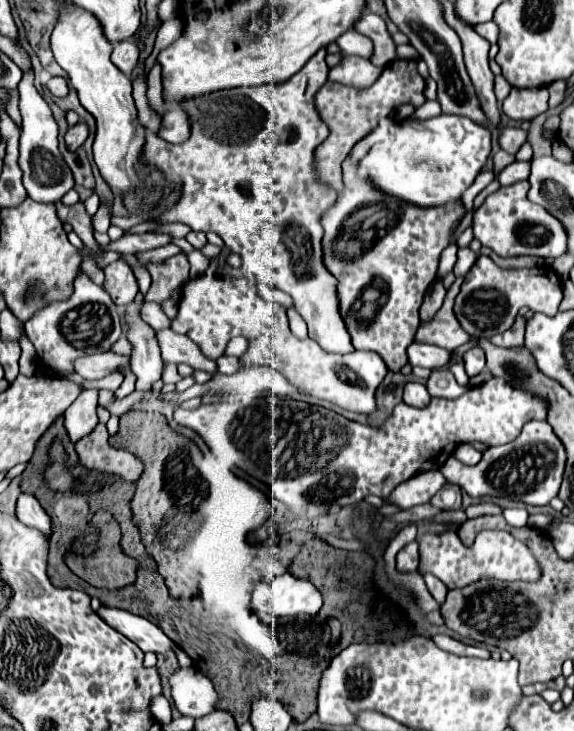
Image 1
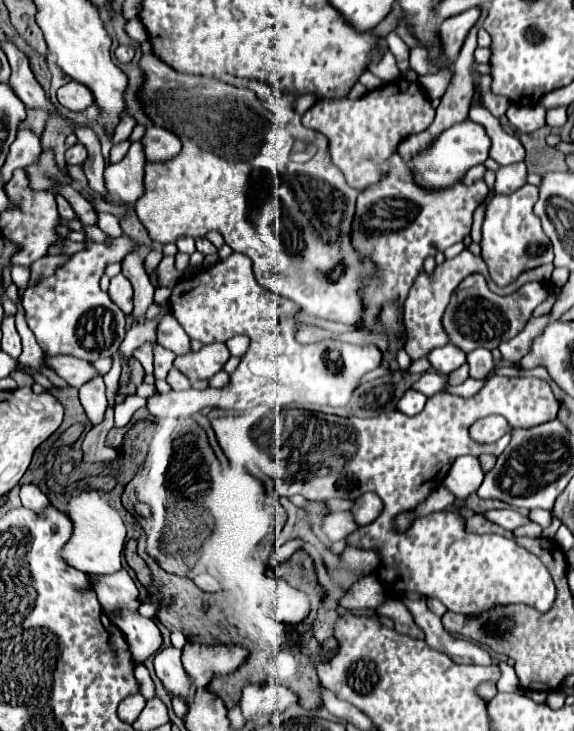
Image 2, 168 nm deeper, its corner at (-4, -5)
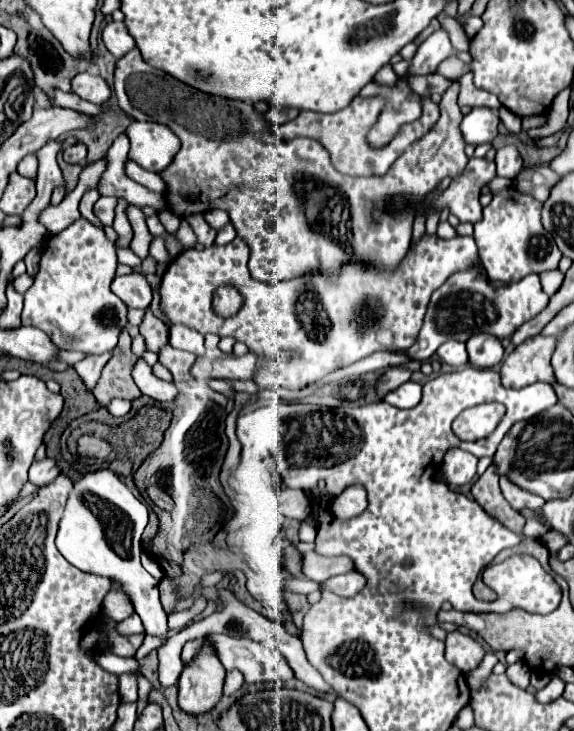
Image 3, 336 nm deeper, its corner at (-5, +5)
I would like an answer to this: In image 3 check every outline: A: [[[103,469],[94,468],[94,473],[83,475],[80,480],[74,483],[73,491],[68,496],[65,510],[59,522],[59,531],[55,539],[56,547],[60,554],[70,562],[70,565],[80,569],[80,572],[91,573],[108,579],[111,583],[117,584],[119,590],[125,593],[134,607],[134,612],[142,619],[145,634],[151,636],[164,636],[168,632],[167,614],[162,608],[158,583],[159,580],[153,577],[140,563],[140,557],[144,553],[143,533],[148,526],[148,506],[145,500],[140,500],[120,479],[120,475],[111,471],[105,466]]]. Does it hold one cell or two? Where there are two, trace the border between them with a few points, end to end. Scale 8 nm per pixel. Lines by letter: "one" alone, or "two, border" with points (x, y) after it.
A: one

